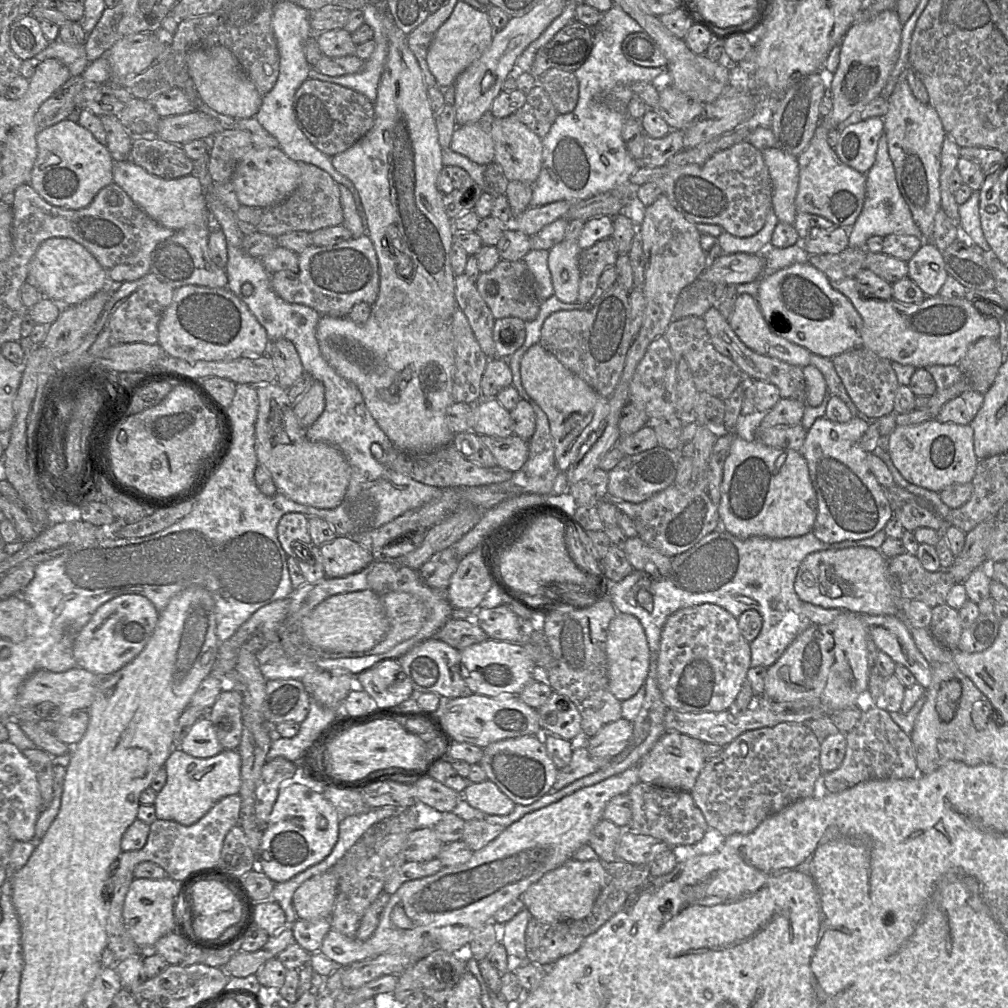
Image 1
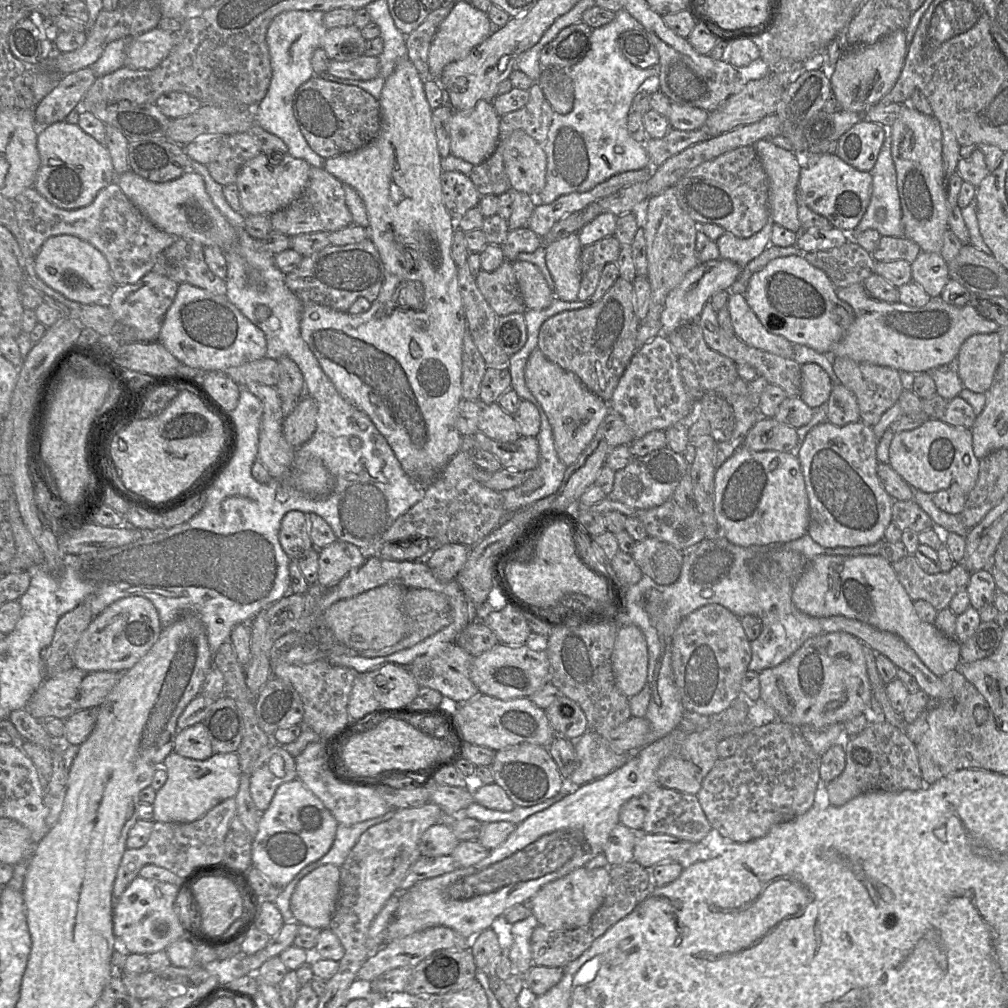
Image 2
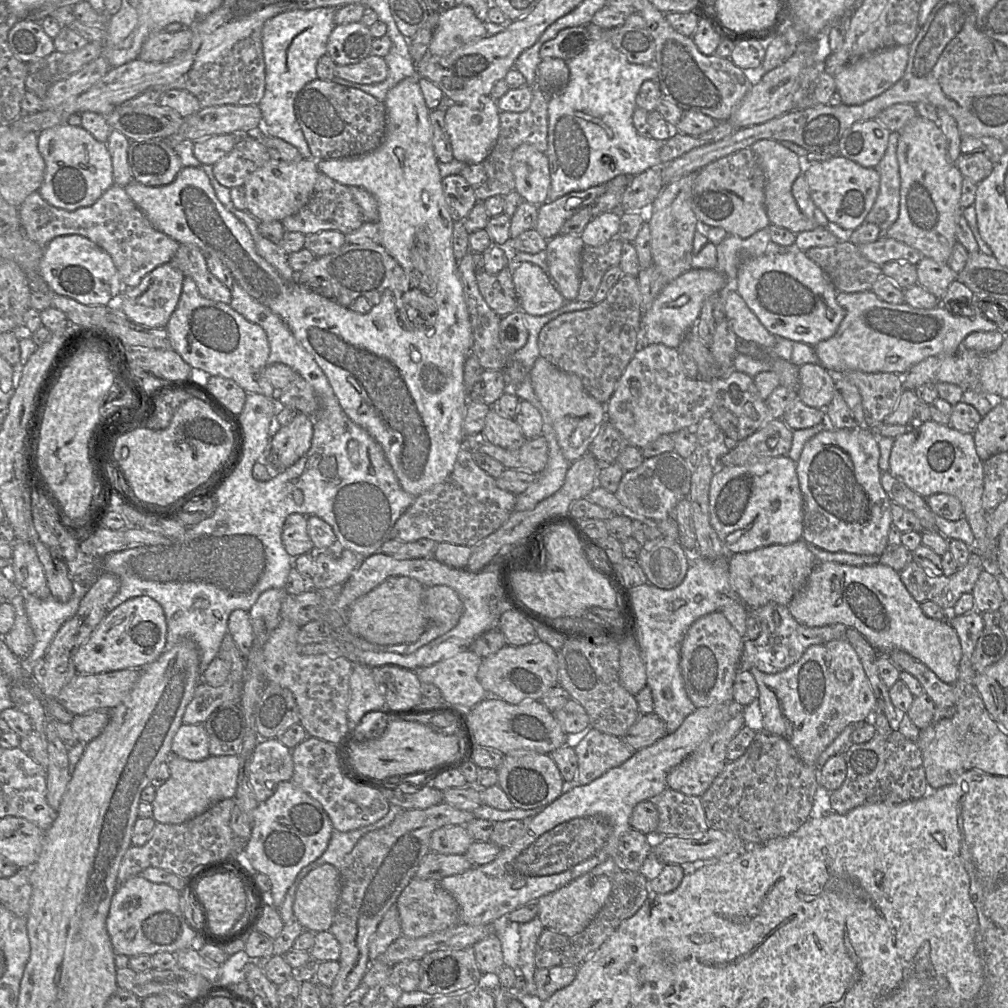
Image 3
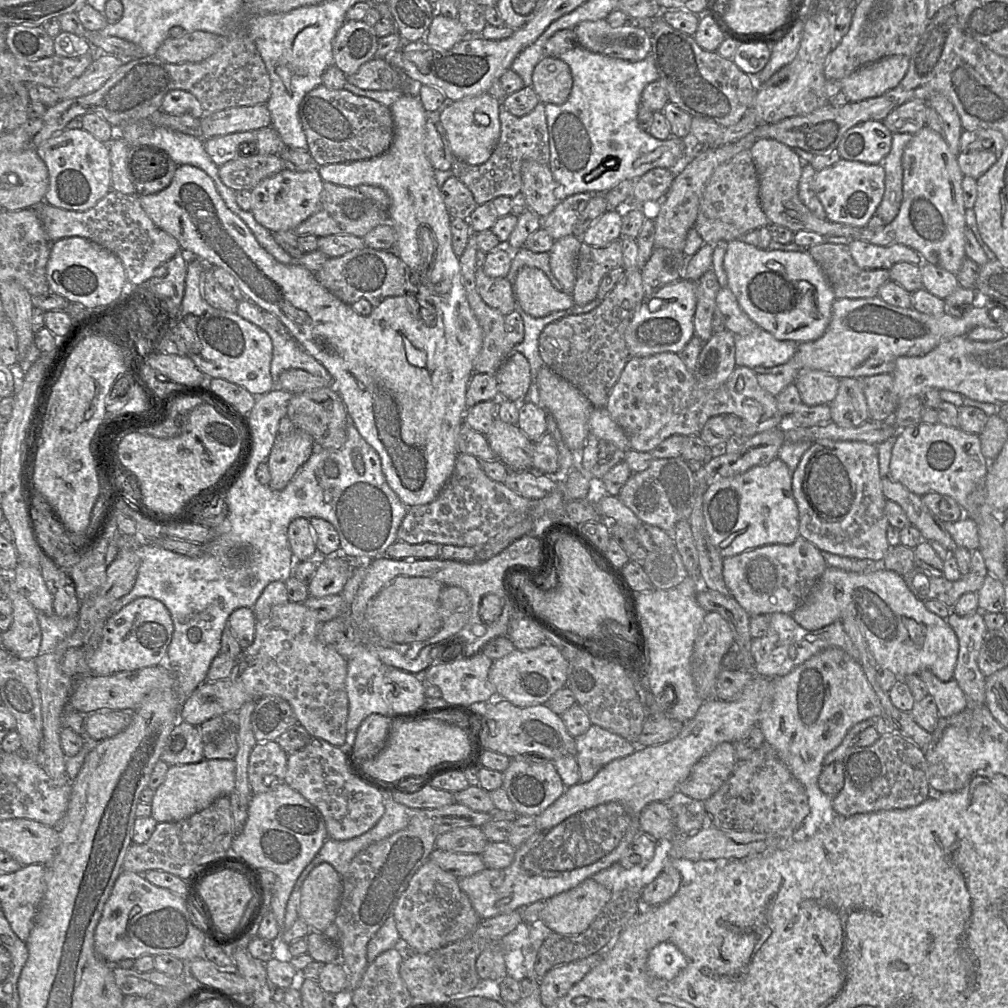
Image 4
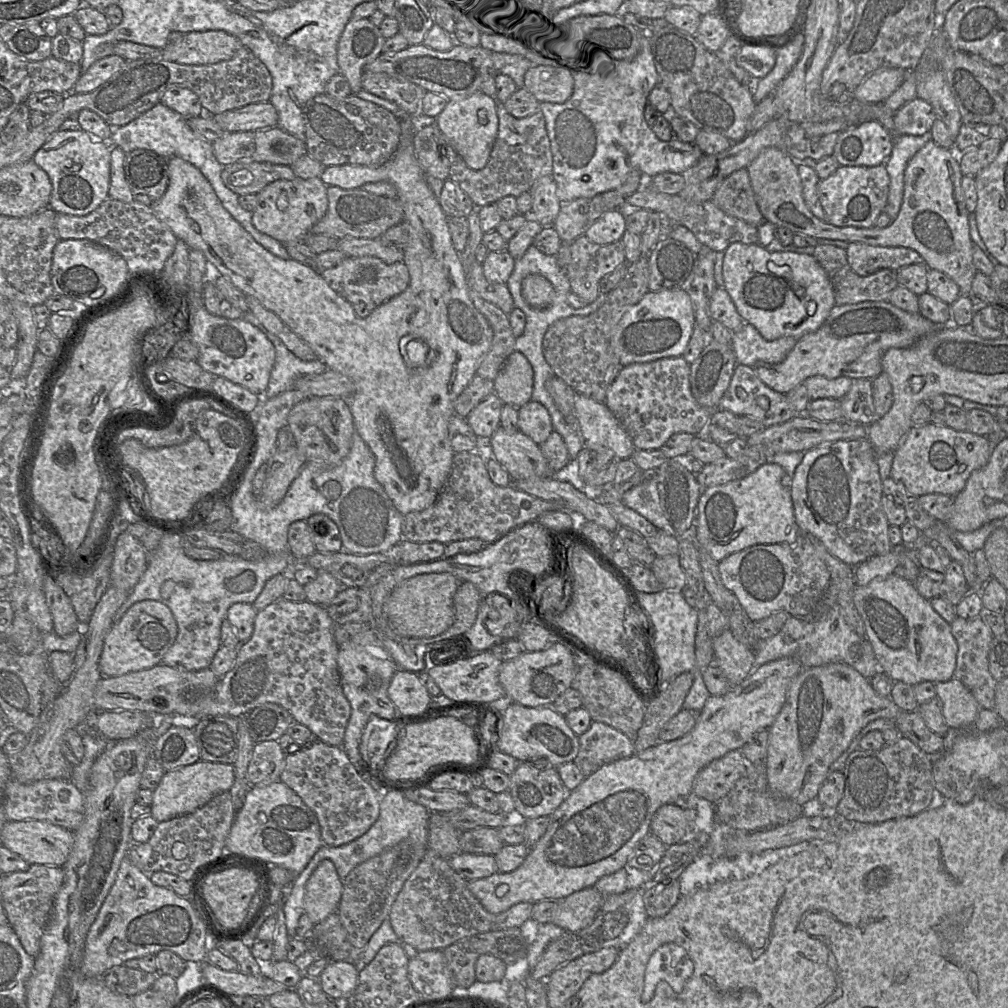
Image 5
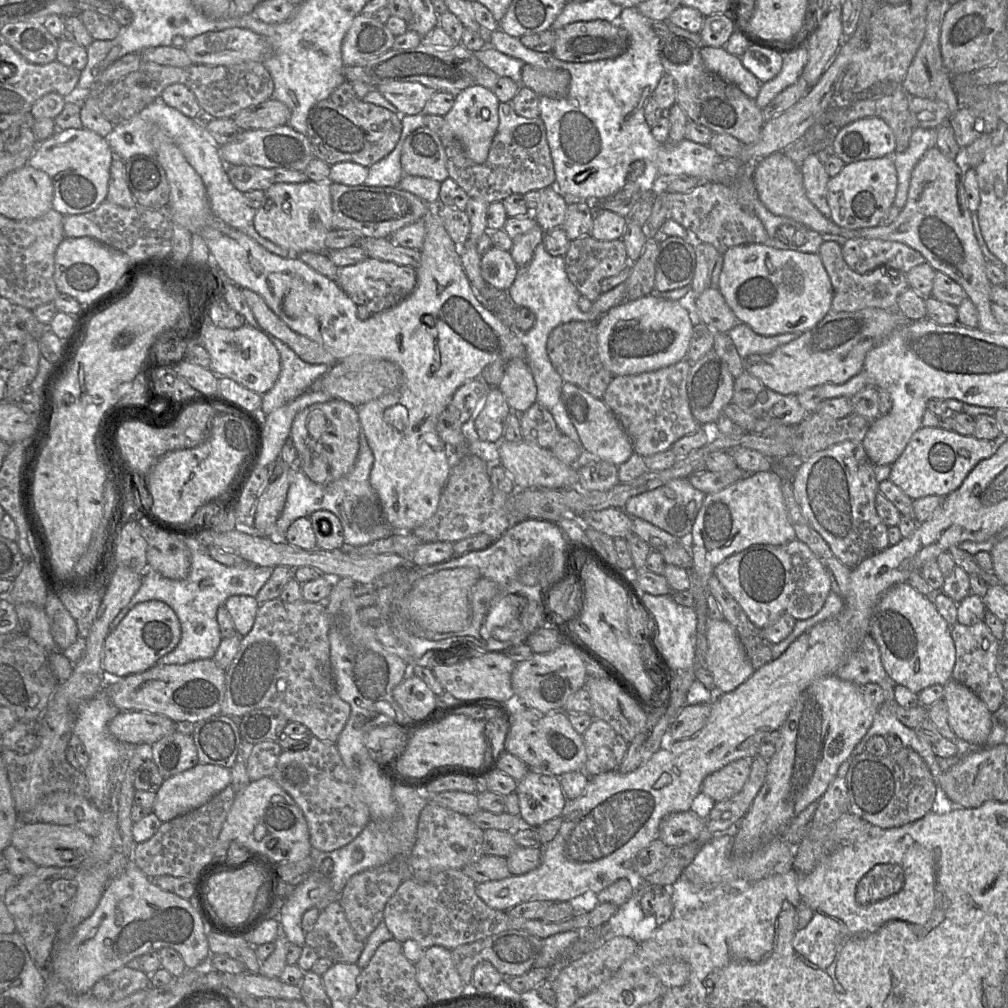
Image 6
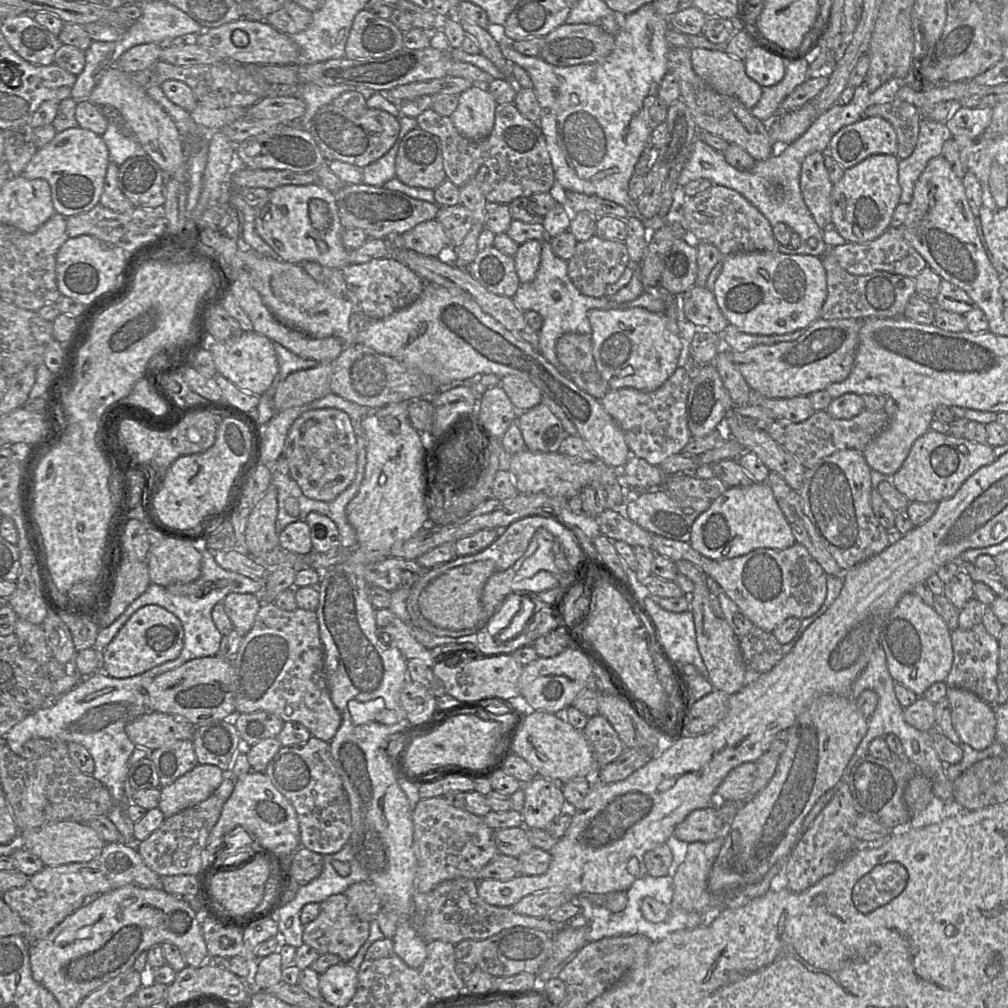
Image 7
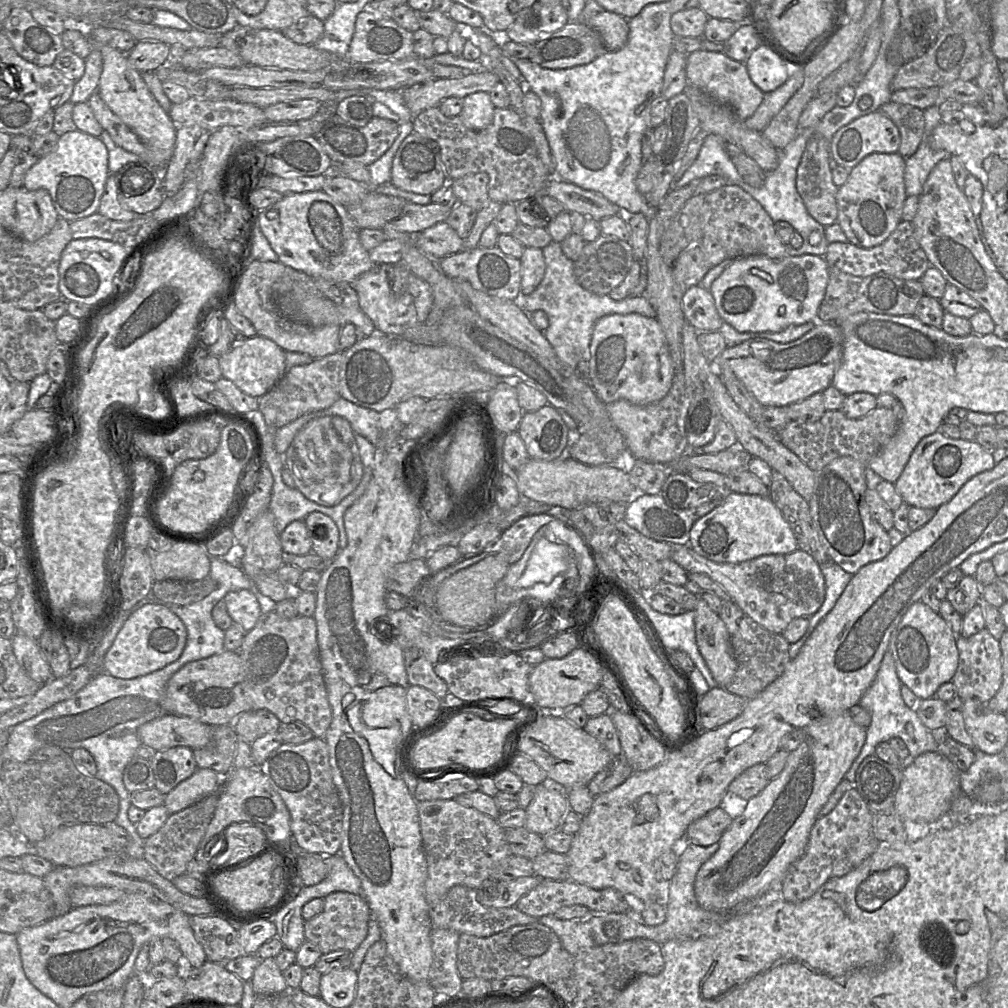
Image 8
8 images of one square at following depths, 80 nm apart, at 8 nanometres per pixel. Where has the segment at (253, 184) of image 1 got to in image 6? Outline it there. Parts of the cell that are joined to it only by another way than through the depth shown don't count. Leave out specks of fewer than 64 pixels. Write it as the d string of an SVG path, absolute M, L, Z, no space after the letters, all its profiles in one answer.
M329 182L276 183L265 191L265 202L257 209L254 227L258 234L298 256L310 251L326 254L325 244L332 226L332 198Z

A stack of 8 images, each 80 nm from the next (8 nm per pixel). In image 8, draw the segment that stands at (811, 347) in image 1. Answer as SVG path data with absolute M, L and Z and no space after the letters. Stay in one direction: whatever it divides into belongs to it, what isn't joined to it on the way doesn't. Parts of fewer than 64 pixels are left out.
M802 255L770 259L765 256L750 256L733 260L712 283L710 293L720 317L738 332L780 332L790 326L818 321L818 310L825 297L828 280L829 266L823 257Z

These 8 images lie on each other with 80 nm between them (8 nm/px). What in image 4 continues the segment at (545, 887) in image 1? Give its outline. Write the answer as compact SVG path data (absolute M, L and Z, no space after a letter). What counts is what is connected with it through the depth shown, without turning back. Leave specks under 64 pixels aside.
M590 877L578 886L545 900L541 920L555 933L578 935L590 926L610 898L611 892Z

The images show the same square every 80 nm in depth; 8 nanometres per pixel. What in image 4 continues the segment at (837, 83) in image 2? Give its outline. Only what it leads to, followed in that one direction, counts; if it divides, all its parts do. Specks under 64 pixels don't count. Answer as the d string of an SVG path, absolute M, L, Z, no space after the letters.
M907 56L885 57L841 79L841 91L850 103L879 97L895 88L906 75L908 68Z

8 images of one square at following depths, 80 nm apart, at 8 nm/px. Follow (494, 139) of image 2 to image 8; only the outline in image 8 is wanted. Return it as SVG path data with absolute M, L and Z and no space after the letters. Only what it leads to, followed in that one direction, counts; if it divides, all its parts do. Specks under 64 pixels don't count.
M479 91L463 98L463 108L459 117L470 130L478 131L488 127L494 115L495 106L488 92Z

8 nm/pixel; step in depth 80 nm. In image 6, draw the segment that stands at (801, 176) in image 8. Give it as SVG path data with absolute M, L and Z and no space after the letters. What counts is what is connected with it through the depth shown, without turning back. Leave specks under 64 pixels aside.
M816 154L809 155L801 166L803 185L809 201L827 219L831 211L827 201L827 183L830 179Z

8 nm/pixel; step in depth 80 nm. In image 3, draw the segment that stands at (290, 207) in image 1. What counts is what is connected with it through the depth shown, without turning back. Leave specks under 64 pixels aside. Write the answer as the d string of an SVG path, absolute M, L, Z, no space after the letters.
M320 172L308 203L295 214L284 218L281 223L287 232L299 232L308 235L332 230L346 235L360 228L364 219L361 208L349 187Z

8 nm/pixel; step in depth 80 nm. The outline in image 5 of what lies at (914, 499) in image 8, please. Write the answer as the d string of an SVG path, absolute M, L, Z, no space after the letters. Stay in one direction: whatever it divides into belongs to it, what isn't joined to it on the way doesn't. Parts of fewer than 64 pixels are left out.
M932 423L912 427L894 451L890 478L904 485L915 497L943 494L954 498L960 493L975 470L984 467L994 447L987 437L959 432L946 425Z

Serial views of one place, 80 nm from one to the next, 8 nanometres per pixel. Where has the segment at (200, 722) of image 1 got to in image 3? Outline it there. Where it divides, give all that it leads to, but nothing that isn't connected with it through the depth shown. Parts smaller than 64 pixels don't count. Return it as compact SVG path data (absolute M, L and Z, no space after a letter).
M182 724L173 738L171 753L190 761L208 758L209 740L204 725Z

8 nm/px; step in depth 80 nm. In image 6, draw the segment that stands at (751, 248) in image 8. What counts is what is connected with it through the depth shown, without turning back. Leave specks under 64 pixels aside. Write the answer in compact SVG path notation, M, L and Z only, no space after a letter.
M705 183L686 194L668 193L669 218L684 227L701 243L711 244L723 255L729 248L747 244L766 244L770 238L760 219L745 210L728 184Z

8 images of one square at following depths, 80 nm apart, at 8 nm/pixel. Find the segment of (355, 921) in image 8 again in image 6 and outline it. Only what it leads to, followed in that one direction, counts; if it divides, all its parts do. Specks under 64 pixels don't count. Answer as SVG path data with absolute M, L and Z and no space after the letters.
M339 901L331 902L320 915L313 928L306 932L305 944L313 948L320 958L330 958L334 962L357 963L365 943L357 939Z

